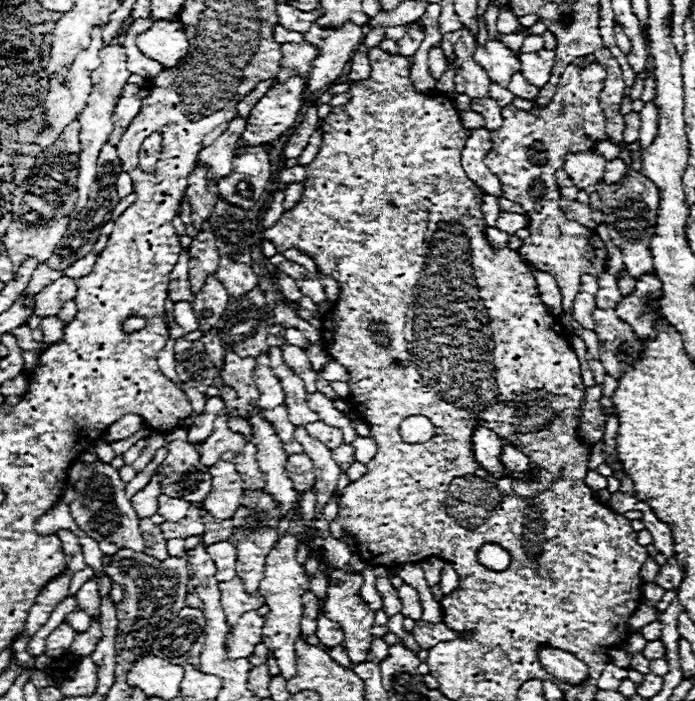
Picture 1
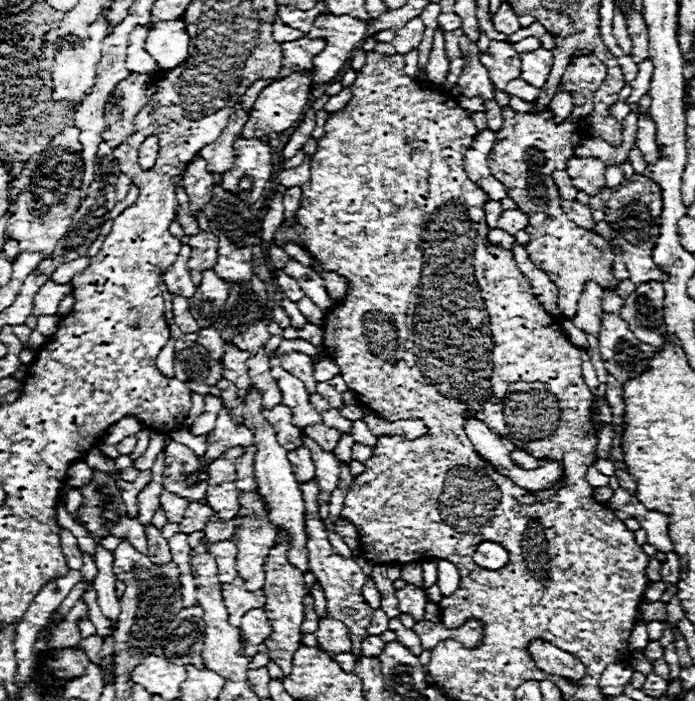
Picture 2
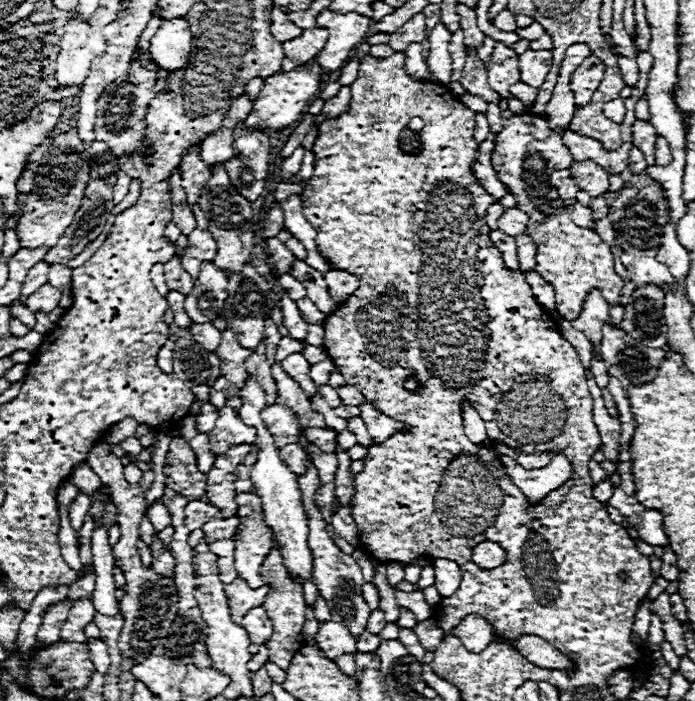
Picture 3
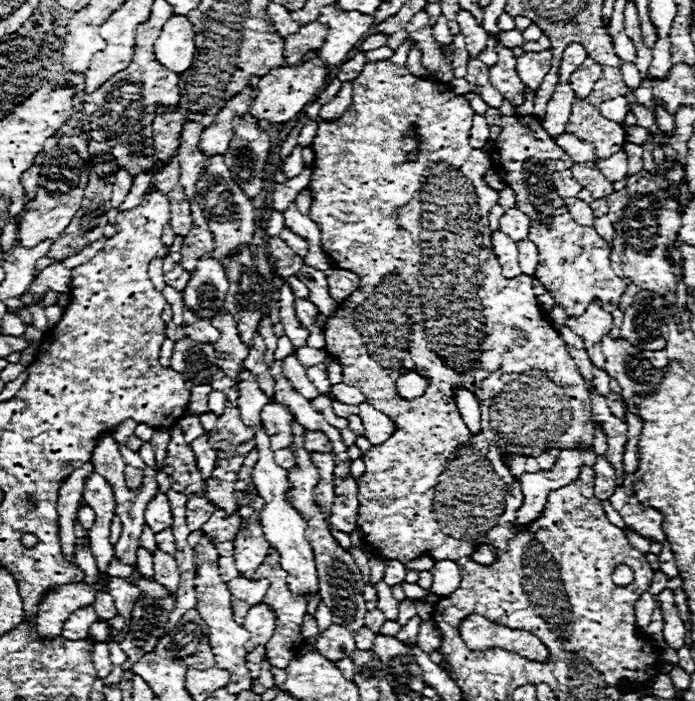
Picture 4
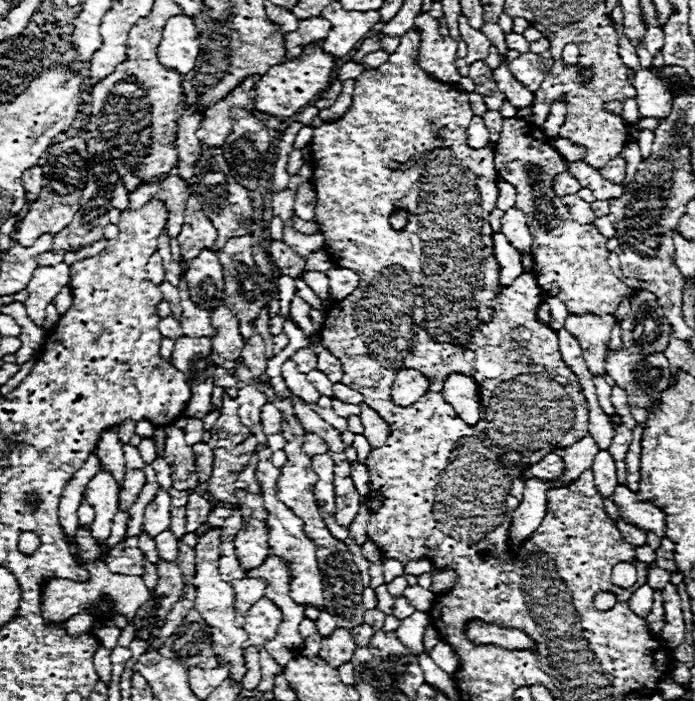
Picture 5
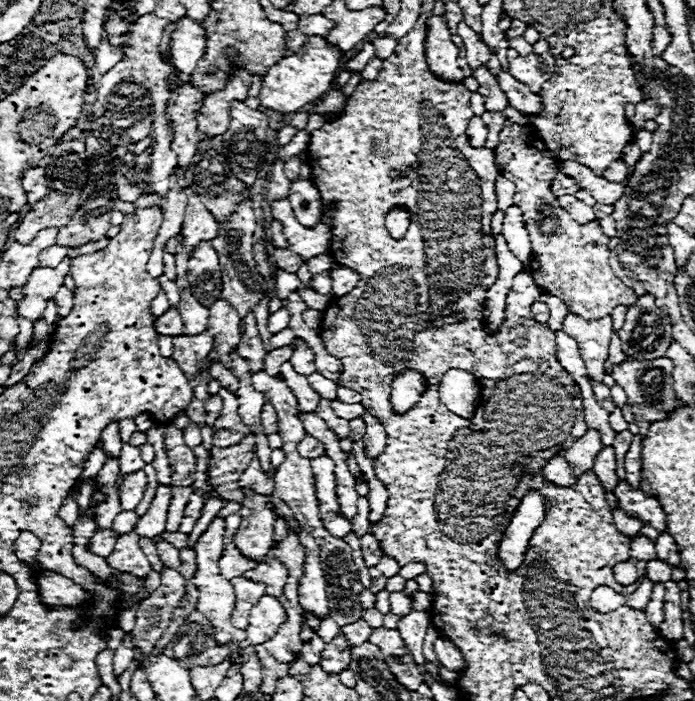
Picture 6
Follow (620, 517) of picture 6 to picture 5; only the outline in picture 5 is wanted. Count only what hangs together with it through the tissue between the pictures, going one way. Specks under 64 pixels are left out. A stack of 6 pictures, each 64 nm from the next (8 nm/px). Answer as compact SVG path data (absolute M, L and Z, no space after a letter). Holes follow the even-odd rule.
M622 518L616 522L616 526L620 528L620 534L622 534L630 544L634 544L634 546L646 544L646 532L644 532L642 528L638 528L638 526L634 526L634 524L628 524L628 522L624 522Z

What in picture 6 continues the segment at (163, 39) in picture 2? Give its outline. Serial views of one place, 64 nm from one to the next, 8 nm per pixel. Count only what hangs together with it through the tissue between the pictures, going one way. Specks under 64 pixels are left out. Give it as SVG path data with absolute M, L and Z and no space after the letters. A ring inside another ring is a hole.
M184 18L168 26L168 34L172 36L172 40L170 40L170 46L164 46L164 56L168 56L170 64L178 72L192 74L198 66L198 60L206 52L204 28L194 20Z

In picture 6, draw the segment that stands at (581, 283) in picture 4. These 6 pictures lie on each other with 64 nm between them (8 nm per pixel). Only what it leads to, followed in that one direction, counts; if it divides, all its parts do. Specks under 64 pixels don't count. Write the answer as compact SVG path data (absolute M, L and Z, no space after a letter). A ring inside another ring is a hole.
M506 120L504 128L498 134L500 142L494 152L500 174L516 184L514 204L524 214L524 224L532 244L528 272L546 294L558 296L572 314L582 316L584 320L600 320L604 316L610 316L612 310L620 304L628 308L634 306L638 296L632 288L628 288L620 278L614 276L608 264L610 238L602 232L596 220L586 226L568 220L568 212L556 202L556 196L550 192L552 178L558 174L558 162L546 148L540 148L544 146L544 142L538 140L538 136L524 130L526 128L520 128Z

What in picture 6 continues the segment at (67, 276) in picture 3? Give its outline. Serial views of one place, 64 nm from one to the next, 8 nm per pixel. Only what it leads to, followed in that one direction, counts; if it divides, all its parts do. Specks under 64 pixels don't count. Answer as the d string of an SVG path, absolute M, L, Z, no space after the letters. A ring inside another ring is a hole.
M66 256L55 268L34 268L28 276L28 284L24 284L24 298L18 300L18 316L26 320L42 318L46 308L46 298L54 296L56 290L62 286L62 278L69 272L71 258Z

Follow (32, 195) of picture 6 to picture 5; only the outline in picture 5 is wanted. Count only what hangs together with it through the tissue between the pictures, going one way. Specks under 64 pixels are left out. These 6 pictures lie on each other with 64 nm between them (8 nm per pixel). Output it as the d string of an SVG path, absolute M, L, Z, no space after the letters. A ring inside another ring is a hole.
M34 166L28 172L24 172L22 184L24 184L24 190L26 190L28 200L34 202L40 196L42 188L44 188L44 172L42 172L42 168L40 166Z

